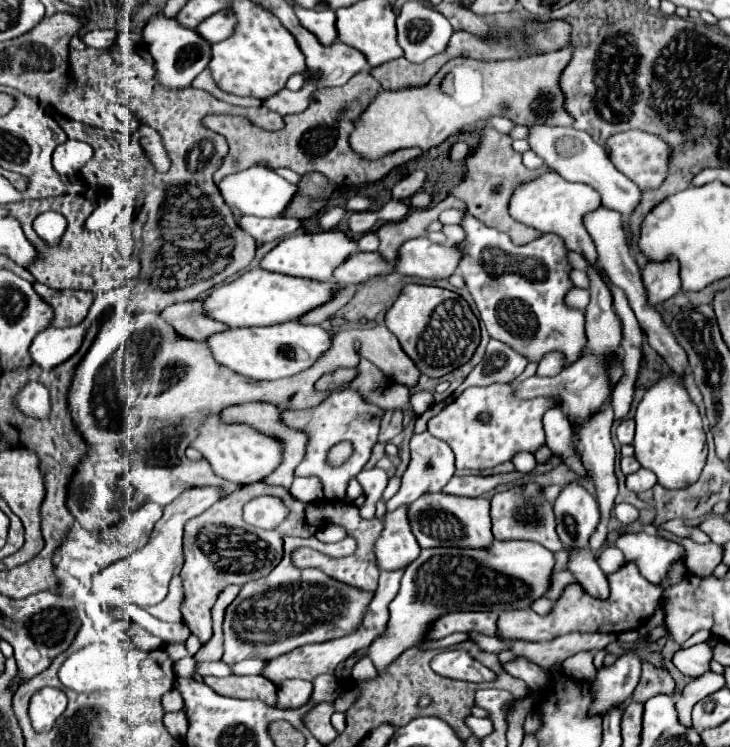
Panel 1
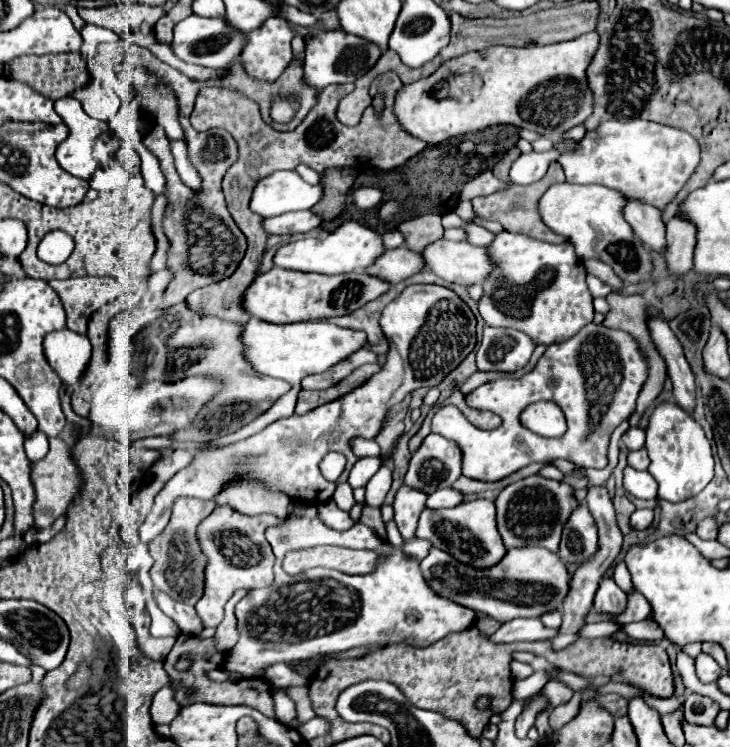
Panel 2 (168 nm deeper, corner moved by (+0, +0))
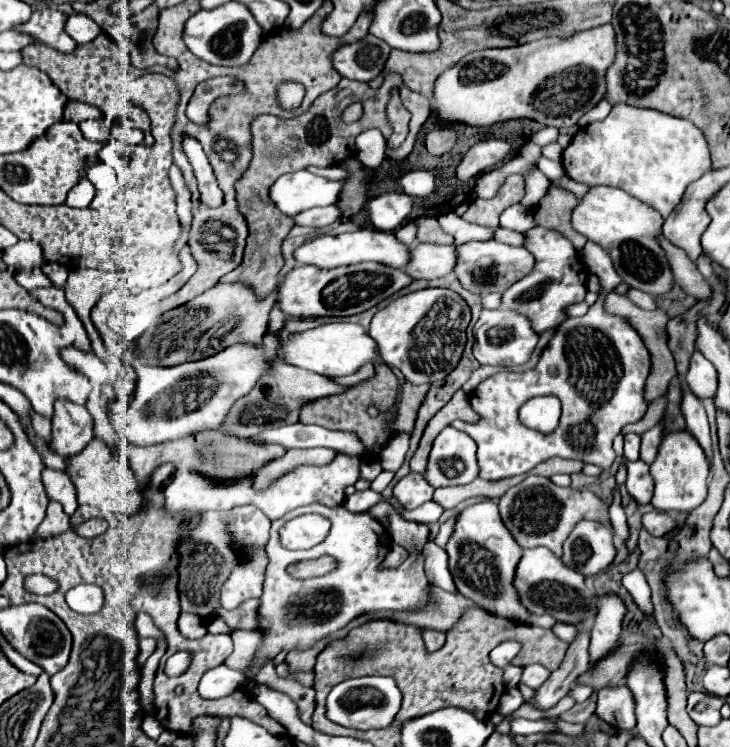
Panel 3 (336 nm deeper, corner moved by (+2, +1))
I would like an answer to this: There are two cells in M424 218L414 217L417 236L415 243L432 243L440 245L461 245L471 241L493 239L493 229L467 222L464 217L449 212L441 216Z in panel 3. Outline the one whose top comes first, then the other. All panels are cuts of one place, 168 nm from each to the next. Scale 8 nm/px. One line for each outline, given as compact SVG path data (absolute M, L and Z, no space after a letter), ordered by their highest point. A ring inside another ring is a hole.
M449 212L437 216L442 230L453 237L453 245L461 245L471 241L493 239L493 229L467 222L464 217Z
M423 215L423 217L418 218L418 220L415 217L412 218L417 229L415 243L440 245L450 245L450 243L453 243L453 237L442 230L437 217L431 217L430 215Z

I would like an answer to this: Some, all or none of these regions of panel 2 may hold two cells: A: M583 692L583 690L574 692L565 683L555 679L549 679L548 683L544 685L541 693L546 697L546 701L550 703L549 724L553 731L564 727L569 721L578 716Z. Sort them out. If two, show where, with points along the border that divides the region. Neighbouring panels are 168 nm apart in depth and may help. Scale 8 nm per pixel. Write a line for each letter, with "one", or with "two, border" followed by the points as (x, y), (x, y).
A: two, border (575, 692), (565, 703), (549, 709)

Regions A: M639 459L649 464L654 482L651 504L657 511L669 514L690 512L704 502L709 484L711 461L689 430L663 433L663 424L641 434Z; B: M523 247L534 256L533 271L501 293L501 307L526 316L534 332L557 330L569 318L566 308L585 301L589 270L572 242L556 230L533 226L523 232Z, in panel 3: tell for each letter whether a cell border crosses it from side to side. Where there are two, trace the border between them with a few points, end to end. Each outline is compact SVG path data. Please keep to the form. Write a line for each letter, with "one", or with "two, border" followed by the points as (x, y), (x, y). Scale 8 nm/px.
A: two, border (663, 433), (657, 449), (651, 464)
B: one

